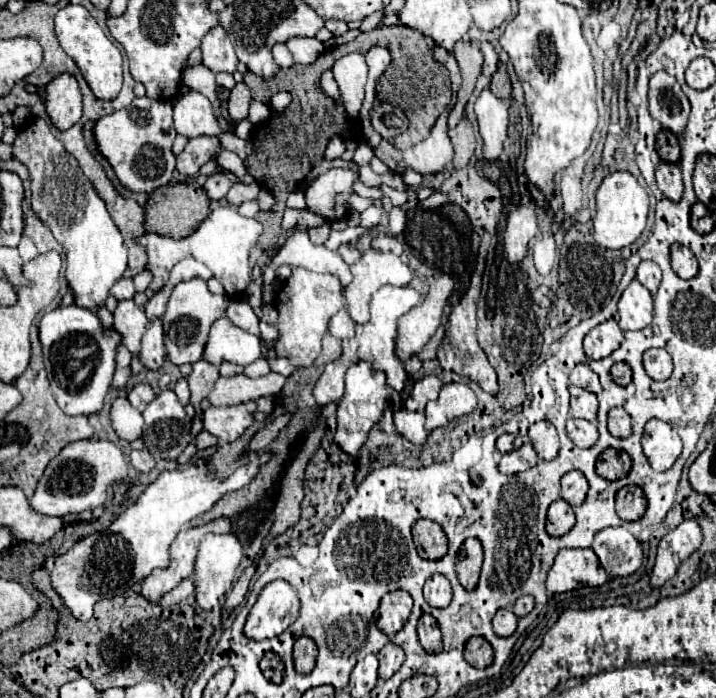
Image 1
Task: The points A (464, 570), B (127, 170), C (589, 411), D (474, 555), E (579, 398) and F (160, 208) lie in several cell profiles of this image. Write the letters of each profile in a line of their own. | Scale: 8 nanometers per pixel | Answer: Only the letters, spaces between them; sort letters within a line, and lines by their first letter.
A D
B
C E
F

